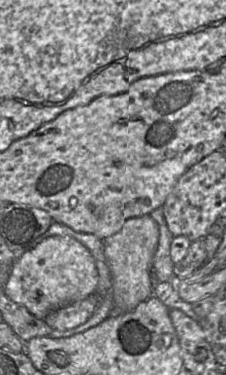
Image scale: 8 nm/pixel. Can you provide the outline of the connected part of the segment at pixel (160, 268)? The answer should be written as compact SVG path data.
M159 207L150 213L159 226L159 240L153 257L153 278L157 282L170 282L174 275L174 262L171 259L171 242L174 238L169 231L163 213Z

